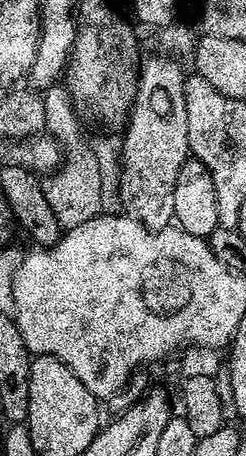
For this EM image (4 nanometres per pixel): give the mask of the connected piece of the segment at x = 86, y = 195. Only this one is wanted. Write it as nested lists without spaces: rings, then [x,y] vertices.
[[[56,84],[44,91],[41,99],[45,124],[44,133],[57,143],[58,147],[73,146],[64,155],[63,161],[44,179],[43,189],[47,204],[51,206],[61,227],[78,226],[83,220],[91,220],[102,213],[101,206],[101,162],[93,155],[87,143],[81,142],[77,128],[77,116],[69,91],[64,85]]]

